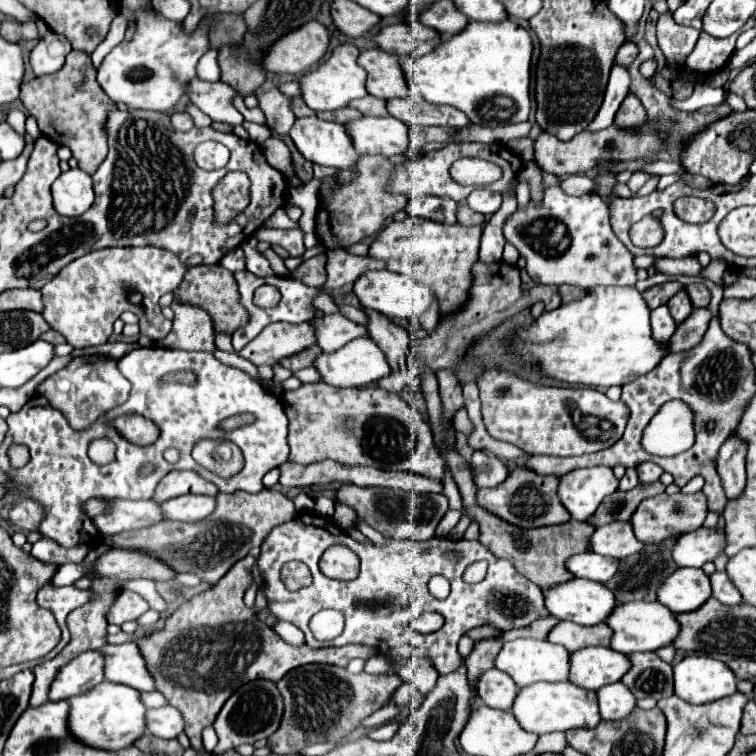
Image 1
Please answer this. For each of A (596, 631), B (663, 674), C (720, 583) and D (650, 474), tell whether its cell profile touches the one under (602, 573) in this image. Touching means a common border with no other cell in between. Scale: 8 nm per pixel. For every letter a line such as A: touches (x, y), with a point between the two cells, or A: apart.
A: apart
B: apart
C: apart
D: apart

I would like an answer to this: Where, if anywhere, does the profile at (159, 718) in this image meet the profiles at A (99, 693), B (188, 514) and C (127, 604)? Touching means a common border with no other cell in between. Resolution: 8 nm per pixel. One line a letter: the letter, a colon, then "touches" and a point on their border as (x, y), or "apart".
A: touches (145, 718)
B: apart
C: apart

